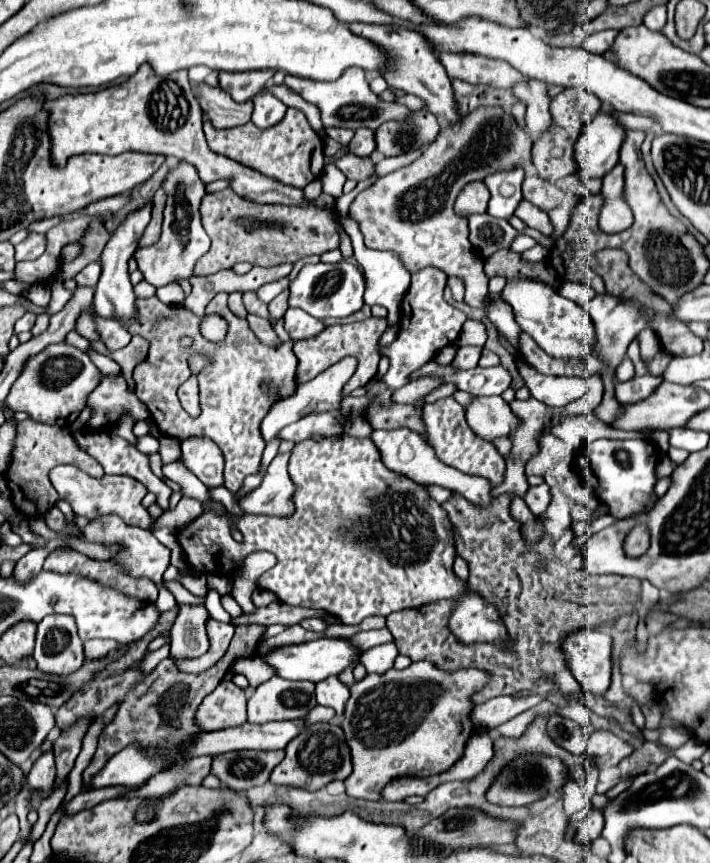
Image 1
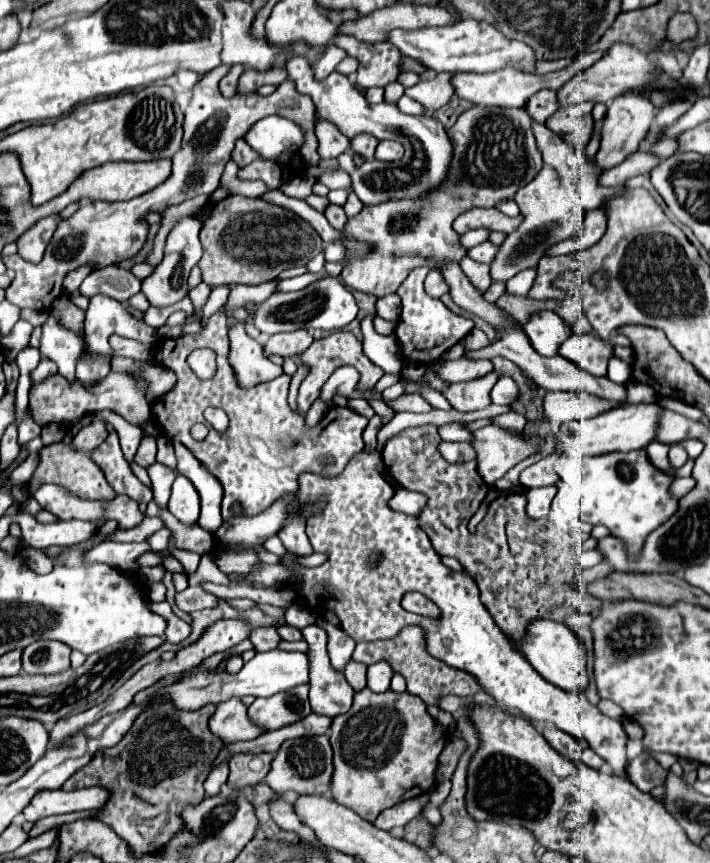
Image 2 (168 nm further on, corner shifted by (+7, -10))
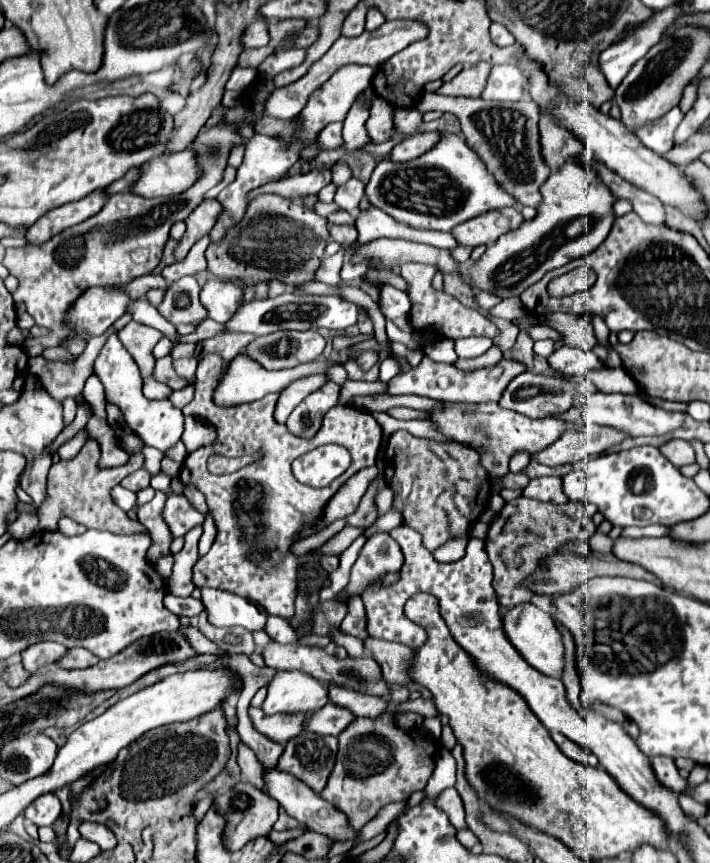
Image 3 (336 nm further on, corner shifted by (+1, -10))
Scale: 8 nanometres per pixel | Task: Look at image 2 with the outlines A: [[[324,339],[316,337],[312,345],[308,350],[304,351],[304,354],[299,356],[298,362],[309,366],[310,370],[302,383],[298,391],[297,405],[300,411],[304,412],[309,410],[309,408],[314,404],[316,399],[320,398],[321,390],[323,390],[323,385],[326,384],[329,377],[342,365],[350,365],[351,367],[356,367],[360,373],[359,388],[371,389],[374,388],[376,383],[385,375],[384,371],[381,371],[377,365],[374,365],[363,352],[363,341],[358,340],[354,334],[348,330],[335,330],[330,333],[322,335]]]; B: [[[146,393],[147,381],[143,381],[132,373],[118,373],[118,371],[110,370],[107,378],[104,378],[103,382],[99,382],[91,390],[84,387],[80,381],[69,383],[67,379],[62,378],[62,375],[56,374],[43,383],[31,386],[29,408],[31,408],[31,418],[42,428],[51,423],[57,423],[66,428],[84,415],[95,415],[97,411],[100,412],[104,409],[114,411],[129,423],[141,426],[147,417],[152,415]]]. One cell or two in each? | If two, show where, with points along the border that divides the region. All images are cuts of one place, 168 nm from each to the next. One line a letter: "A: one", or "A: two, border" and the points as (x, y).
A: one
B: one

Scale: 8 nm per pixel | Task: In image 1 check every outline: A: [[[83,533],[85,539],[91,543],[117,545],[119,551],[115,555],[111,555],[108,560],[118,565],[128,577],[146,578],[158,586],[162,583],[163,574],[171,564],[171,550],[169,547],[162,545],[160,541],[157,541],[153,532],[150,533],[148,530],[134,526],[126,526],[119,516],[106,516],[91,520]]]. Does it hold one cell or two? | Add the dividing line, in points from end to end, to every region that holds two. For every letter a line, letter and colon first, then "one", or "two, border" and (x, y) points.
A: one

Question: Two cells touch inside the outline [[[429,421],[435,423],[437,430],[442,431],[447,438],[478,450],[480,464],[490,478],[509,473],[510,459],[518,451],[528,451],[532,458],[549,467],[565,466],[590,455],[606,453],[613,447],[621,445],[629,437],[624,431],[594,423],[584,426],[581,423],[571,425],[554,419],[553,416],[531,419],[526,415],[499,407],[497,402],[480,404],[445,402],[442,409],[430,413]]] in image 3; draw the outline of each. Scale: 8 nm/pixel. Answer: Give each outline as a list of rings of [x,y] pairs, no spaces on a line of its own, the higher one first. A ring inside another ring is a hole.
[[[445,402],[442,409],[430,413],[429,421],[435,423],[437,430],[442,431],[447,438],[478,450],[480,464],[486,469],[490,478],[509,473],[509,462],[514,453],[522,450],[528,451],[531,455],[539,453],[557,441],[560,435],[572,426],[554,419],[553,416],[531,419],[526,415],[499,407],[497,402],[480,404]]]
[[[576,423],[576,425],[572,425],[571,428],[564,431],[560,435],[560,438],[549,447],[539,451],[539,453],[533,454],[532,458],[549,467],[565,466],[567,463],[576,463],[585,457],[590,457],[590,455],[606,453],[613,447],[621,445],[628,437],[624,431],[615,430],[614,427],[599,426],[594,423],[588,423],[588,425],[583,426],[581,423]]]

